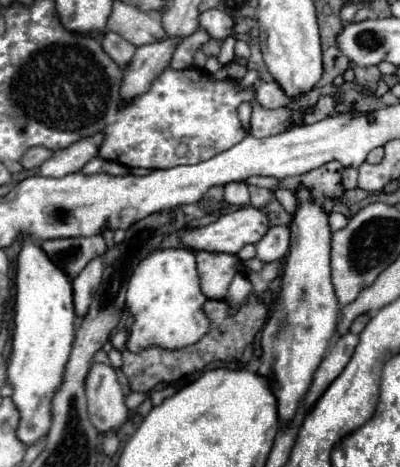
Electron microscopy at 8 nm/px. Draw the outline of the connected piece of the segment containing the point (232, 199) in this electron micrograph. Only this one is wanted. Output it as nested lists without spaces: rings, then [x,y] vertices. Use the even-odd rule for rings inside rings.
[[[227,183],[225,185],[225,201],[229,205],[249,205],[247,183]]]

